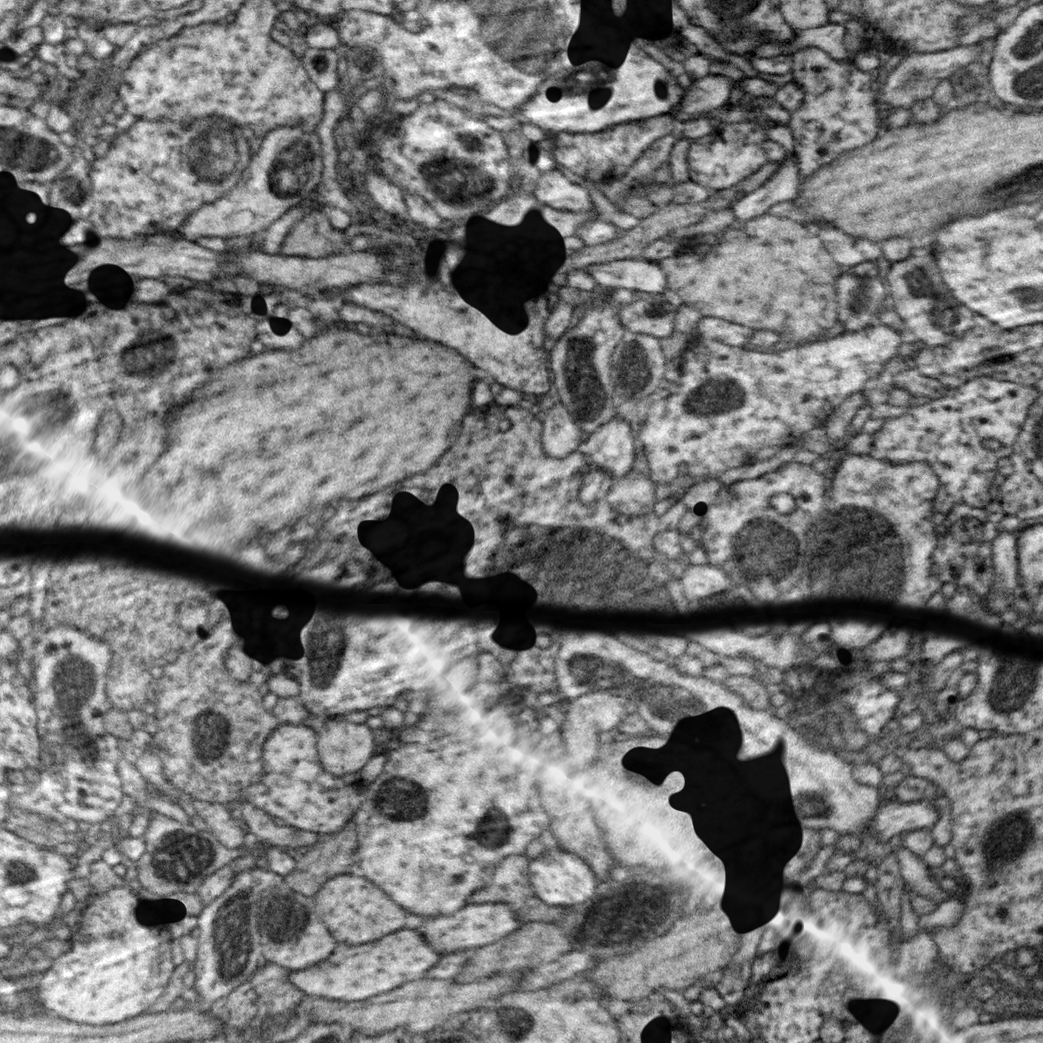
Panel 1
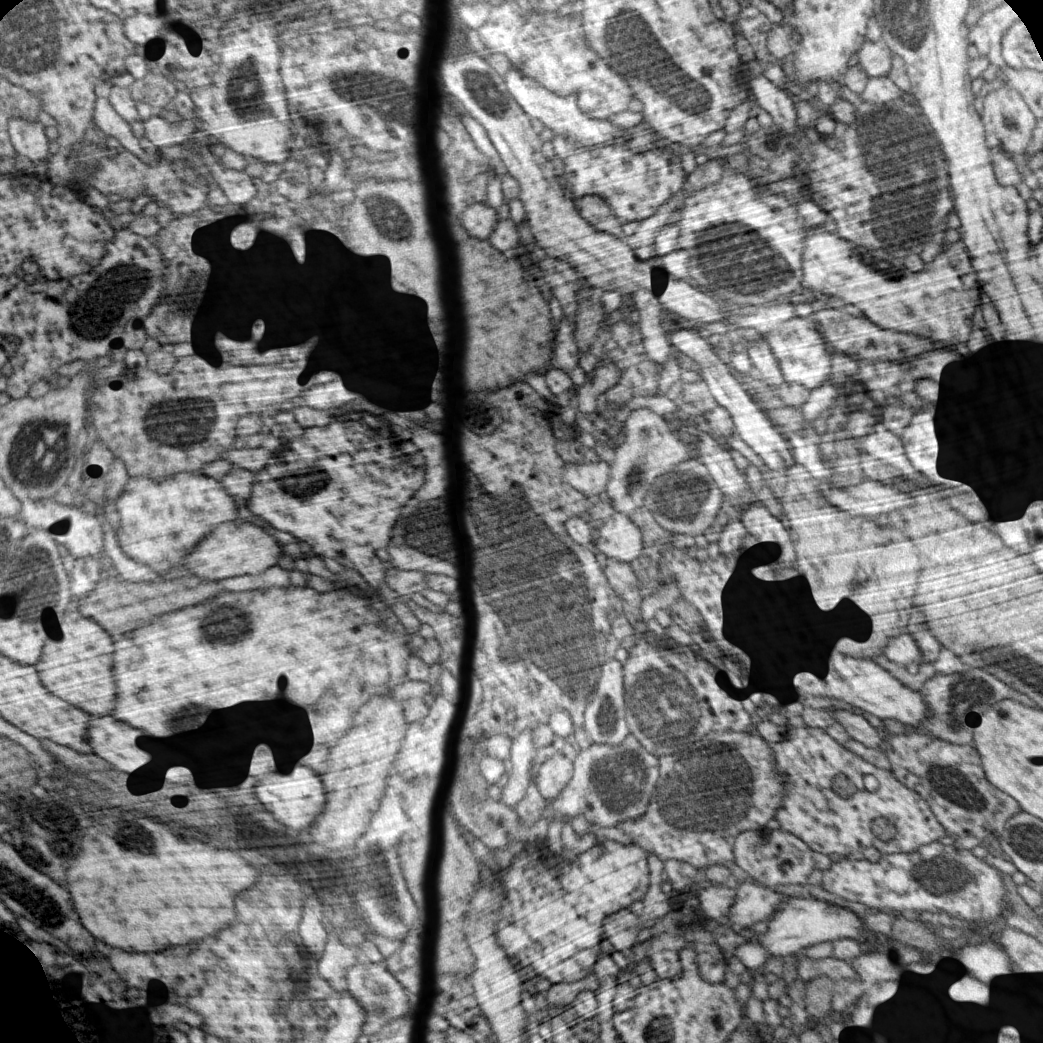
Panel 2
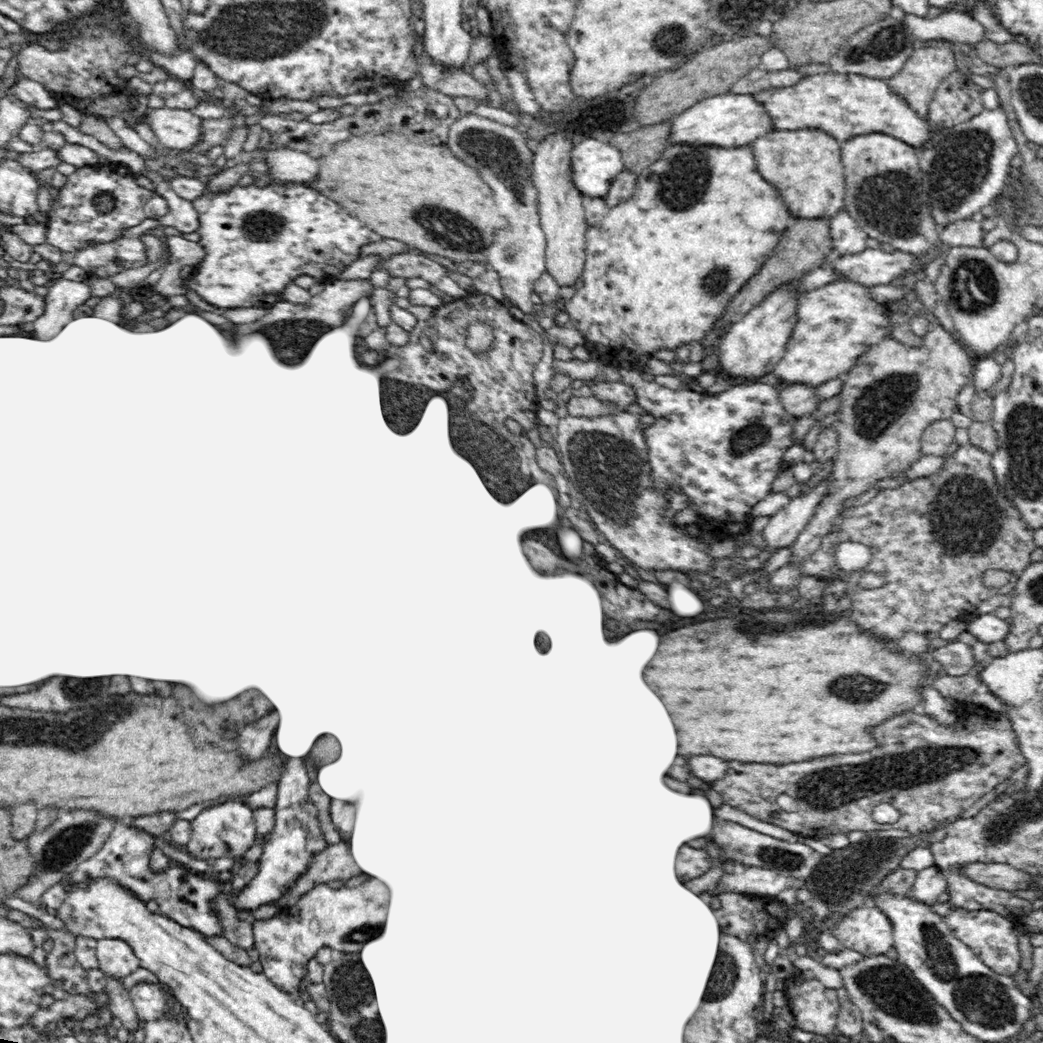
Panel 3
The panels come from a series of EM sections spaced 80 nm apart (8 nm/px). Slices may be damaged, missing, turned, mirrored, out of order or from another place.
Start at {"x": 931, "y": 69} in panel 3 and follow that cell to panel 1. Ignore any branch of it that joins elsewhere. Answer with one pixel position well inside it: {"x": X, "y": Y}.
{"x": 275, "y": 997}

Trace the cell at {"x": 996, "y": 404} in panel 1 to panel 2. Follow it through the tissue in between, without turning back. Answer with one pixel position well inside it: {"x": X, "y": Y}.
{"x": 897, "y": 819}

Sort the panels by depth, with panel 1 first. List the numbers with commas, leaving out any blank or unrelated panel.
1, 2, 3

